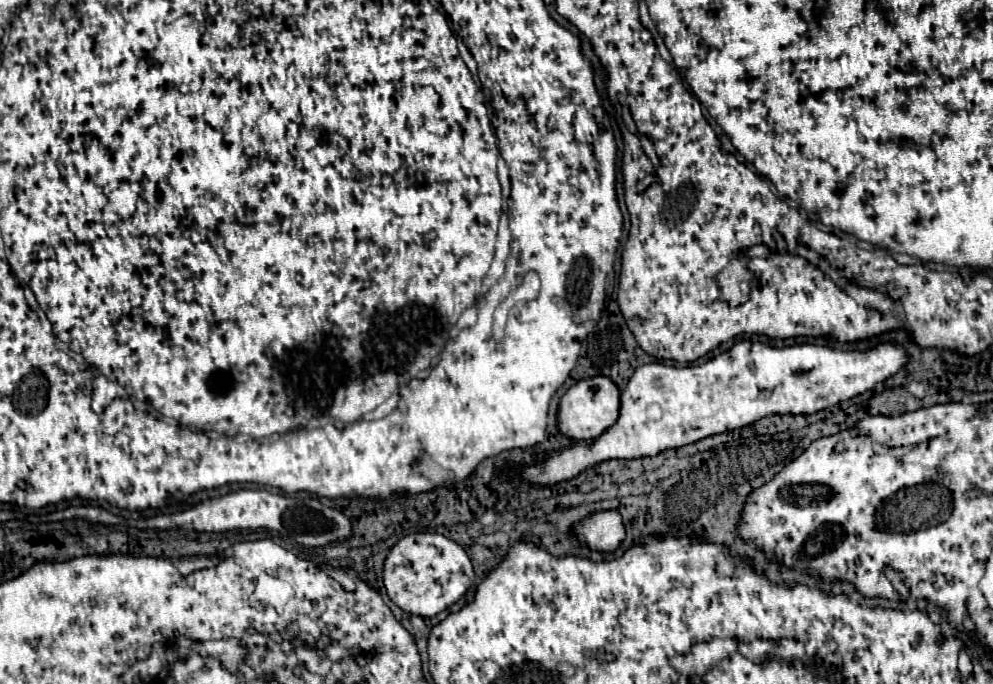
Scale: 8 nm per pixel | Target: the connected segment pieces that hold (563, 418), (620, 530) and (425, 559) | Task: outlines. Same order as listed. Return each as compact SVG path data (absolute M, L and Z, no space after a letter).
M595 376L589 380L579 380L571 386L559 402L559 418L557 428L563 436L581 442L593 440L603 434L619 416L619 388L605 376Z
M607 510L607 512L591 514L587 520L577 524L575 534L589 548L611 552L625 538L625 528L621 516L613 510Z
M417 532L401 538L387 554L383 582L387 596L401 610L431 618L455 604L471 586L473 566L467 552L453 540L441 534Z

